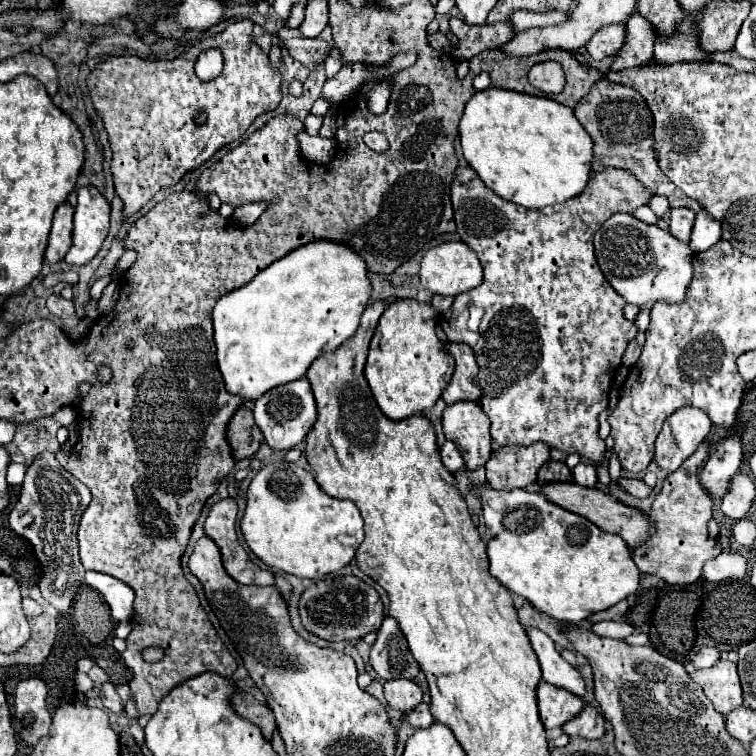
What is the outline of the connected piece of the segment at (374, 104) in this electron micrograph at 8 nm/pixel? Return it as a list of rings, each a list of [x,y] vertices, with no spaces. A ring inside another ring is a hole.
[[[388,79],[380,81],[372,89],[366,89],[366,103],[368,103],[370,113],[380,115],[386,111],[388,101],[390,101],[390,91],[392,91],[392,81],[388,81]]]

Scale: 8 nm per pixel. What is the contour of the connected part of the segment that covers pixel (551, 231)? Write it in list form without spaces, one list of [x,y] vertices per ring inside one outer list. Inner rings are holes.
[[[458,167],[450,185],[450,201],[454,207],[454,221],[458,225],[458,235],[460,239],[470,245],[470,249],[476,251],[482,267],[484,267],[484,281],[482,285],[460,293],[454,297],[454,303],[450,307],[450,313],[442,313],[438,317],[440,327],[444,329],[446,337],[456,341],[456,343],[466,343],[472,347],[476,361],[478,361],[478,383],[482,389],[482,397],[480,397],[480,407],[484,409],[484,413],[490,417],[490,433],[492,439],[498,441],[500,445],[532,445],[536,441],[544,441],[550,447],[556,447],[564,453],[578,453],[580,457],[600,463],[606,457],[606,443],[598,437],[598,415],[602,409],[606,409],[608,405],[608,393],[614,381],[614,373],[620,367],[620,359],[624,355],[624,349],[628,347],[628,343],[636,337],[636,325],[628,319],[624,319],[624,305],[626,301],[622,301],[622,297],[608,285],[608,281],[604,279],[602,271],[598,269],[596,257],[594,257],[594,247],[592,247],[592,237],[594,233],[600,229],[600,225],[614,213],[622,211],[622,213],[630,213],[640,205],[646,205],[646,201],[652,195],[646,193],[646,189],[642,189],[642,185],[638,185],[636,177],[632,173],[626,173],[624,169],[604,169],[600,173],[594,173],[590,177],[590,185],[586,185],[586,189],[572,197],[570,201],[562,203],[562,205],[550,205],[544,209],[526,209],[520,205],[516,205],[510,201],[502,201],[502,197],[490,193],[490,189],[486,189],[486,185],[482,185],[482,181],[478,181],[478,173],[474,173],[470,167]],[[468,309],[484,309],[484,317],[480,321],[480,325],[472,331],[468,327]]]

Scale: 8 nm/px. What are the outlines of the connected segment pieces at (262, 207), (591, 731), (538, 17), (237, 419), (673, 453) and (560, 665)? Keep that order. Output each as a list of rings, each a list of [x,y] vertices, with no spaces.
[[[246,203],[246,205],[240,205],[236,211],[234,211],[234,215],[232,215],[232,219],[238,223],[238,225],[242,225],[242,227],[246,227],[246,225],[252,225],[260,215],[262,215],[262,211],[266,211],[268,209],[268,205],[266,203]]]
[[[586,705],[572,721],[562,725],[562,731],[568,737],[584,737],[584,739],[598,739],[606,731],[606,719],[590,705]]]
[[[514,11],[508,19],[514,31],[530,29],[530,27],[546,27],[546,25],[558,25],[564,23],[568,17],[562,11],[548,11],[548,13],[536,13],[536,11]]]
[[[242,405],[234,413],[234,417],[226,427],[226,439],[230,443],[234,459],[248,459],[258,451],[262,441],[262,431],[254,423],[252,409]]]
[[[682,407],[664,421],[664,427],[656,439],[656,463],[672,473],[684,459],[688,459],[696,447],[706,439],[712,421],[696,407]]]
[[[528,629],[528,637],[532,643],[532,649],[538,655],[538,661],[542,667],[542,679],[550,685],[566,689],[584,699],[586,683],[584,683],[580,671],[576,671],[570,663],[566,663],[562,659],[562,655],[554,647],[554,641],[538,629]]]

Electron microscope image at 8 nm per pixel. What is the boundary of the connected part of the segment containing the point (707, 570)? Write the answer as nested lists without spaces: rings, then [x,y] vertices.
[[[720,553],[718,557],[706,561],[702,569],[702,577],[716,583],[728,577],[744,579],[744,575],[746,575],[746,559],[742,555],[732,555],[732,553]]]

